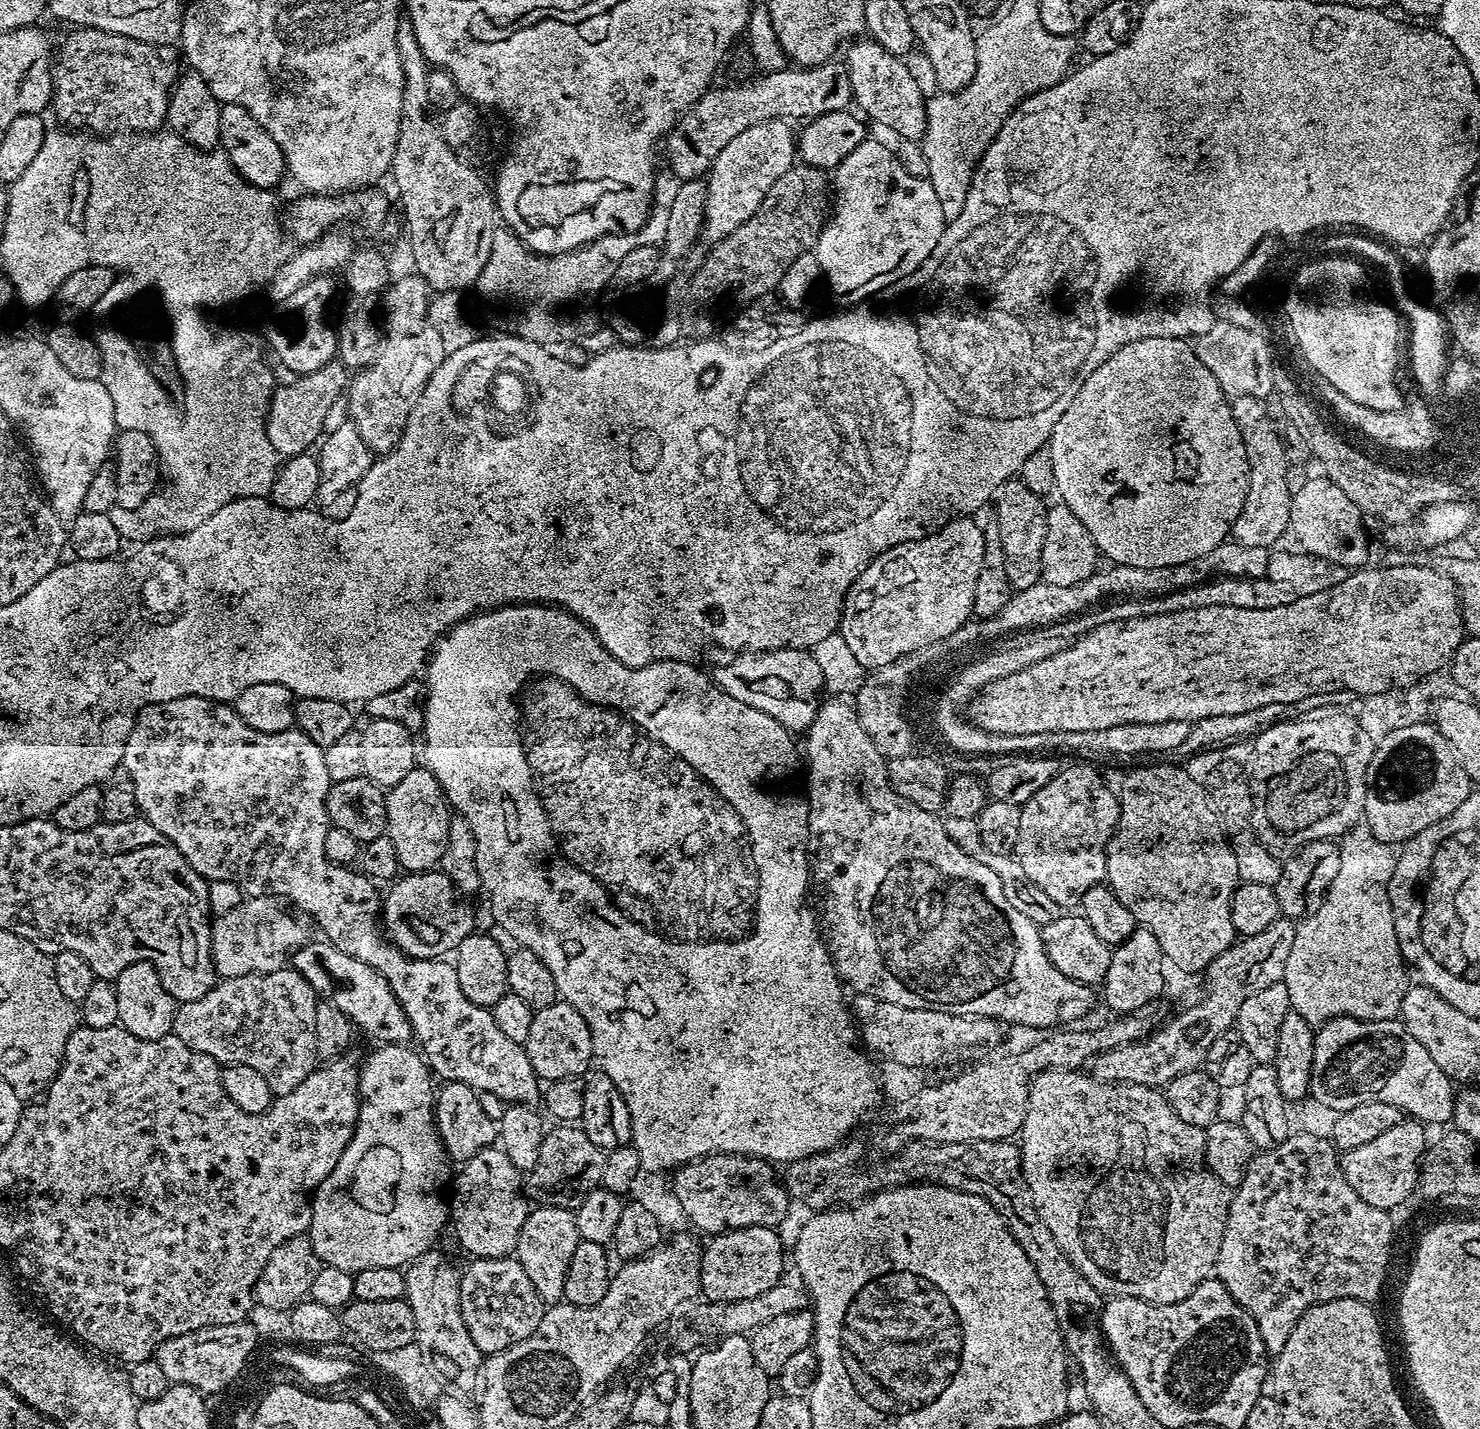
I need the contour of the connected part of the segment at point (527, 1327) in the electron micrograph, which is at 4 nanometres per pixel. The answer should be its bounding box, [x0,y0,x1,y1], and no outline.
[460,1256,546,1356]

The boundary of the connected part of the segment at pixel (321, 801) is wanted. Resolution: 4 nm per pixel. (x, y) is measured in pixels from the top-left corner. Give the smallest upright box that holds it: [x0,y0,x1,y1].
[122,696,542,1105]

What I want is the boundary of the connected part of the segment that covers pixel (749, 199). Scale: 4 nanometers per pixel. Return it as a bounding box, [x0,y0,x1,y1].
[702,120,797,245]

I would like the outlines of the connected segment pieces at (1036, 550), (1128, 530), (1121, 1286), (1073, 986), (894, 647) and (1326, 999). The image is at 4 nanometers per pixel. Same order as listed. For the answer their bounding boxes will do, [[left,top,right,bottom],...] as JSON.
[[994,478,1048,590],[1046,338,1248,566],[1018,1068,1230,1304],[806,699,1093,1030],[838,519,984,670],[1282,826,1409,1026]]

